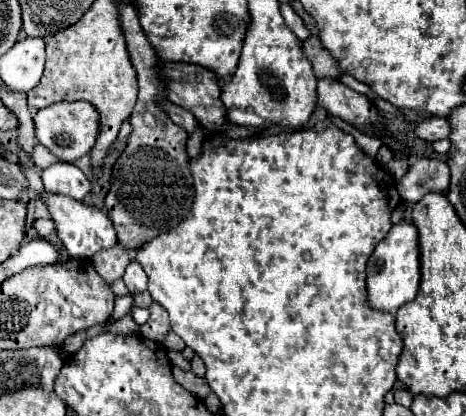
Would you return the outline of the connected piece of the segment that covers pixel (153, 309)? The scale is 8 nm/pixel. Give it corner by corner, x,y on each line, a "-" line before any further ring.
151,303
149,313
151,313
151,315
149,315
147,323
141,327
141,335
147,337
147,339
151,339
151,341
155,341
155,343
163,343
167,331
171,329
171,327
169,327
169,315
167,315
167,311
165,311
163,307
159,307
157,303

